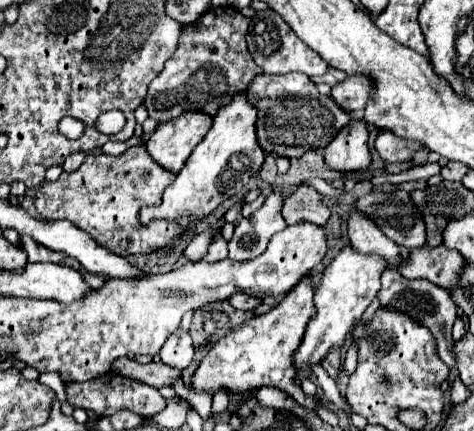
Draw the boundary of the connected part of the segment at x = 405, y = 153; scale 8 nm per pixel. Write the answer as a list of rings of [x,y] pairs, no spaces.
[[[379,130],[375,138],[375,150],[379,152],[383,162],[405,162],[409,160],[421,144],[417,142],[405,142],[403,138],[393,138],[389,130]]]

